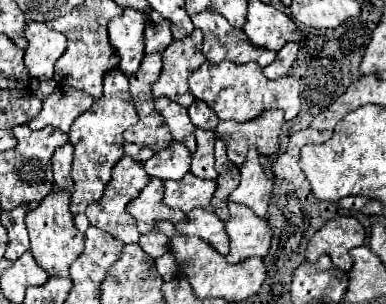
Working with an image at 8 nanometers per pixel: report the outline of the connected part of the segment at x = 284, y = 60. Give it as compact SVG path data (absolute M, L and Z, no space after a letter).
M290 42L286 44L278 54L276 54L276 60L264 68L264 74L274 80L274 78L280 78L280 76L286 76L296 60L296 54L298 54L298 44L296 42Z

